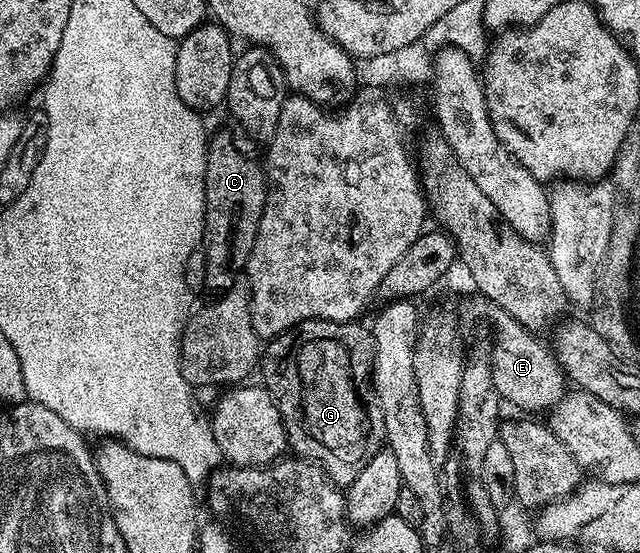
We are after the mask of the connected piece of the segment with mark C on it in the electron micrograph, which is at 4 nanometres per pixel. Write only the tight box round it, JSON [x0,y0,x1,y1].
[203,131,265,293]

